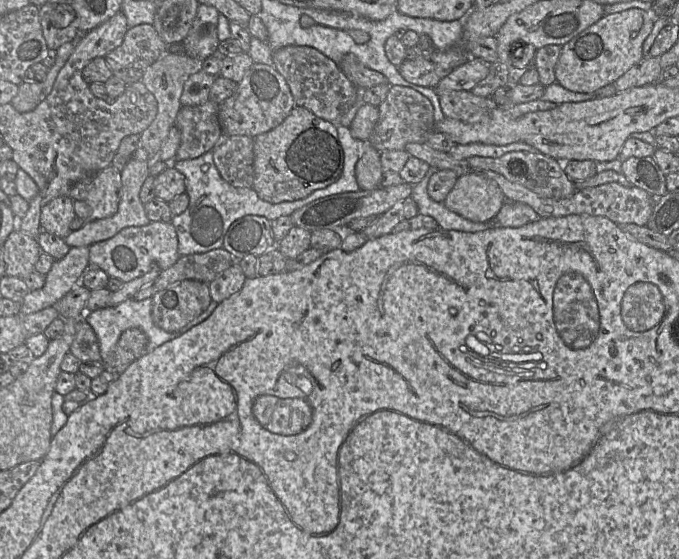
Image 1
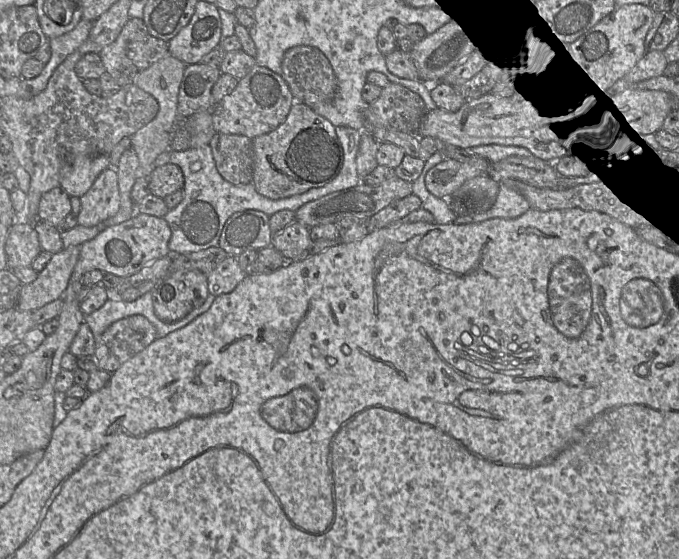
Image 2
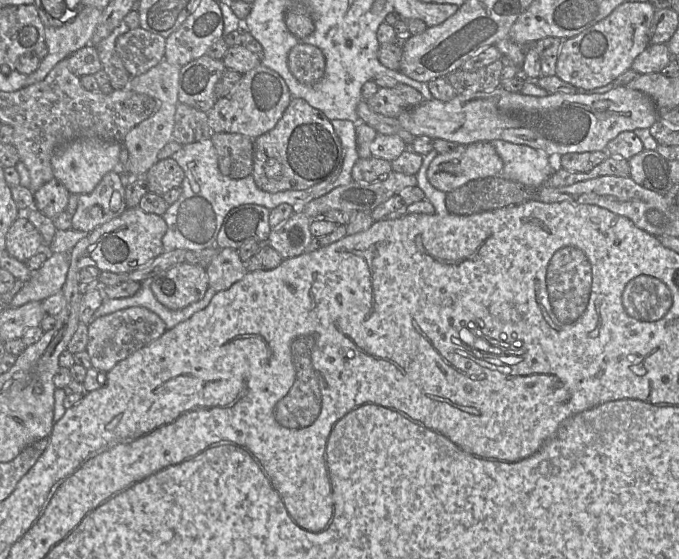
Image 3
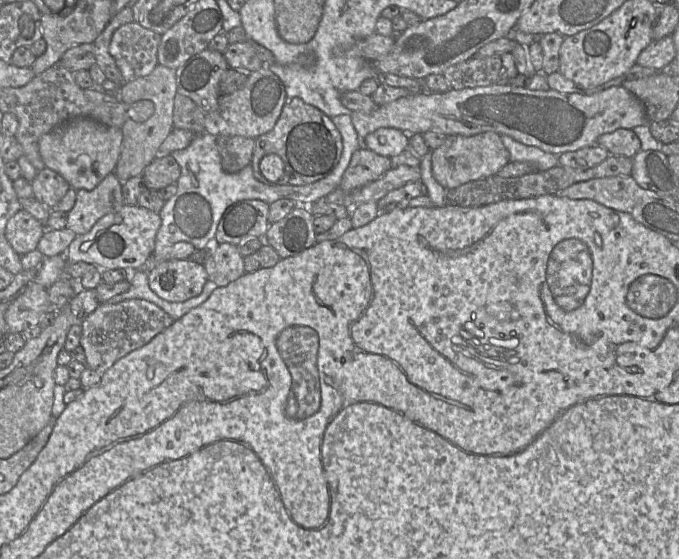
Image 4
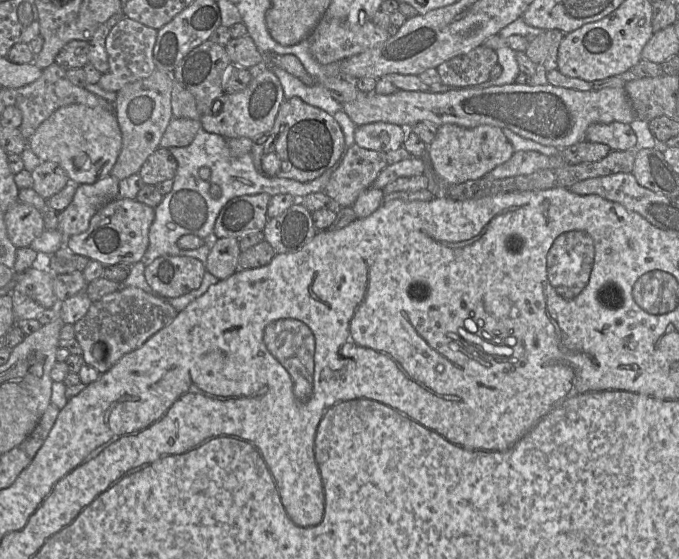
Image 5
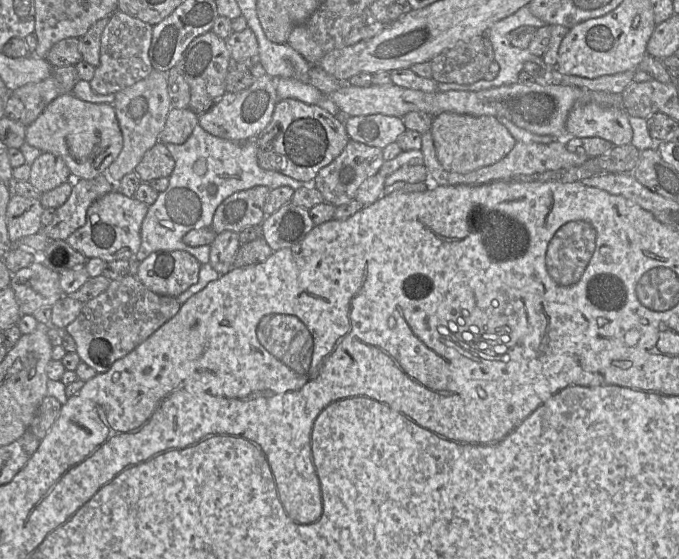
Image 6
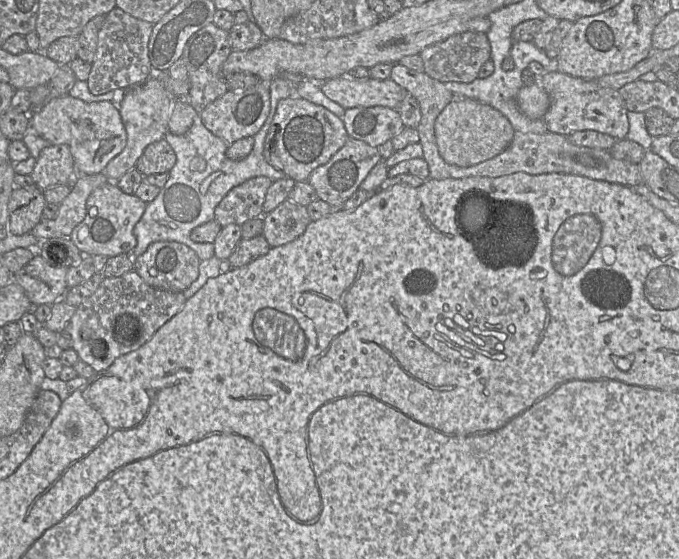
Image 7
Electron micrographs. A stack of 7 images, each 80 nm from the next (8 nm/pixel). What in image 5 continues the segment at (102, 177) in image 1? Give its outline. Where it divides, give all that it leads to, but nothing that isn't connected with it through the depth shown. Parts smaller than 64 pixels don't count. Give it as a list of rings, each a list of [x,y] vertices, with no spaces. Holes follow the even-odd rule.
[[[111,175],[93,184],[77,185],[71,203],[60,212],[57,231],[65,237],[85,232],[93,215],[119,197],[119,180]]]

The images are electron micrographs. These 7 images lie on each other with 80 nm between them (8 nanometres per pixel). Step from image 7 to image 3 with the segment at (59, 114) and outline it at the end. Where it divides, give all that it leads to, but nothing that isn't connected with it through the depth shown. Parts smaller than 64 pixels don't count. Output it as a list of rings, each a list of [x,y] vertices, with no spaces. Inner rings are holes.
[[[80,138],[59,146],[51,157],[54,178],[59,180],[71,194],[89,194],[105,174],[118,171],[119,156],[123,143],[97,138]]]

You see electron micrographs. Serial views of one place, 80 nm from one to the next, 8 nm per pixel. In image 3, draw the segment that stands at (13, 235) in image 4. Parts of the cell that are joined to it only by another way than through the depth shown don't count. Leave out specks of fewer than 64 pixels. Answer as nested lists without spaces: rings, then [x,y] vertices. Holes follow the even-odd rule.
[[[21,214],[6,234],[6,251],[10,256],[25,263],[42,250],[45,249],[40,232]]]

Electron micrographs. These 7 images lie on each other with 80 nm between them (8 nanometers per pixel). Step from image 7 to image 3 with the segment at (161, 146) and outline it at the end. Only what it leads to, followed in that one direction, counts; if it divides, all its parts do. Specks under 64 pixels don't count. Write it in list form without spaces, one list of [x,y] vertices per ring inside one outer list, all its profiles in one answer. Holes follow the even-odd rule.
[[[173,158],[157,160],[147,171],[149,192],[163,196],[173,188],[181,187],[184,172]]]

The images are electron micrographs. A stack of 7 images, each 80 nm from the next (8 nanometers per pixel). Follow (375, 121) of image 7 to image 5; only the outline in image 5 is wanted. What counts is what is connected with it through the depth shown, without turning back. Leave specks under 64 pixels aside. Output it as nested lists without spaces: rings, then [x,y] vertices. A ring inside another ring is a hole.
[[[374,122],[357,126],[354,140],[359,147],[364,149],[387,153],[402,147],[407,130],[395,124]]]

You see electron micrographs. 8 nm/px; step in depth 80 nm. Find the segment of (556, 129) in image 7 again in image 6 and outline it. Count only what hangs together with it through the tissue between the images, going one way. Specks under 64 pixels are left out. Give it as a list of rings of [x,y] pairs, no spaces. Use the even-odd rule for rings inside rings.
[[[576,103],[565,124],[566,137],[598,137],[613,146],[630,144],[633,130],[629,116],[622,107],[596,103]]]

